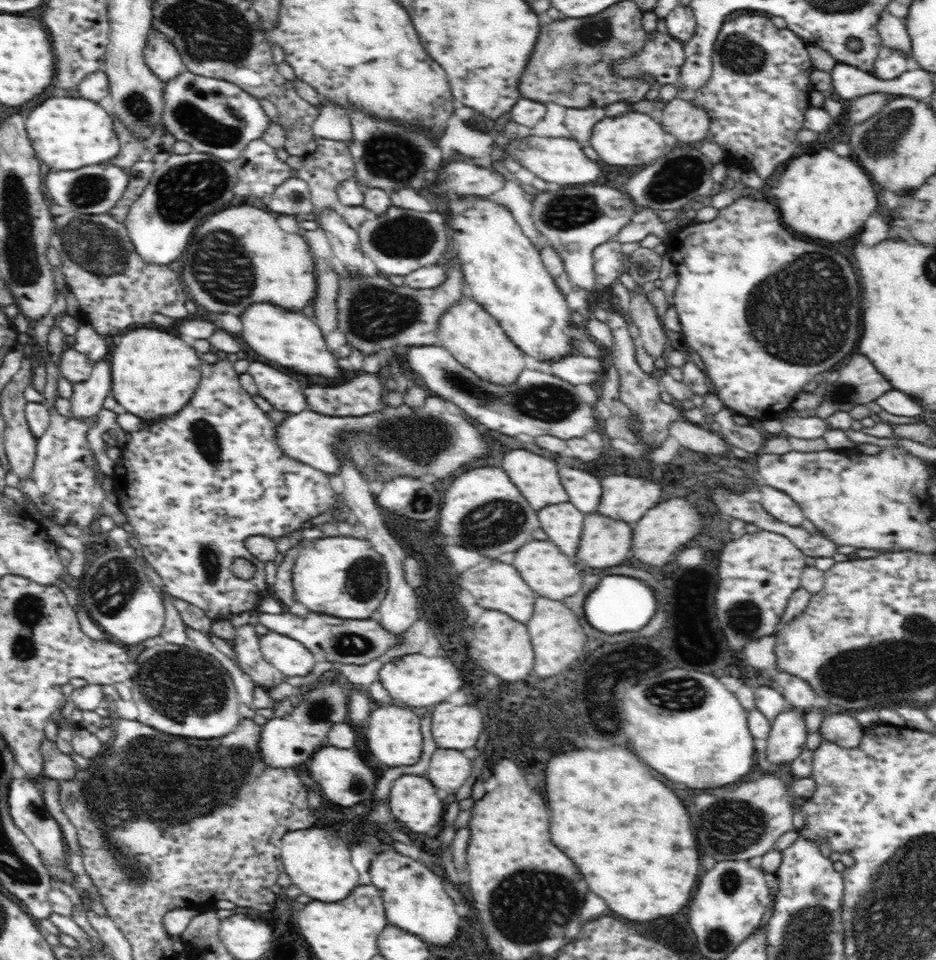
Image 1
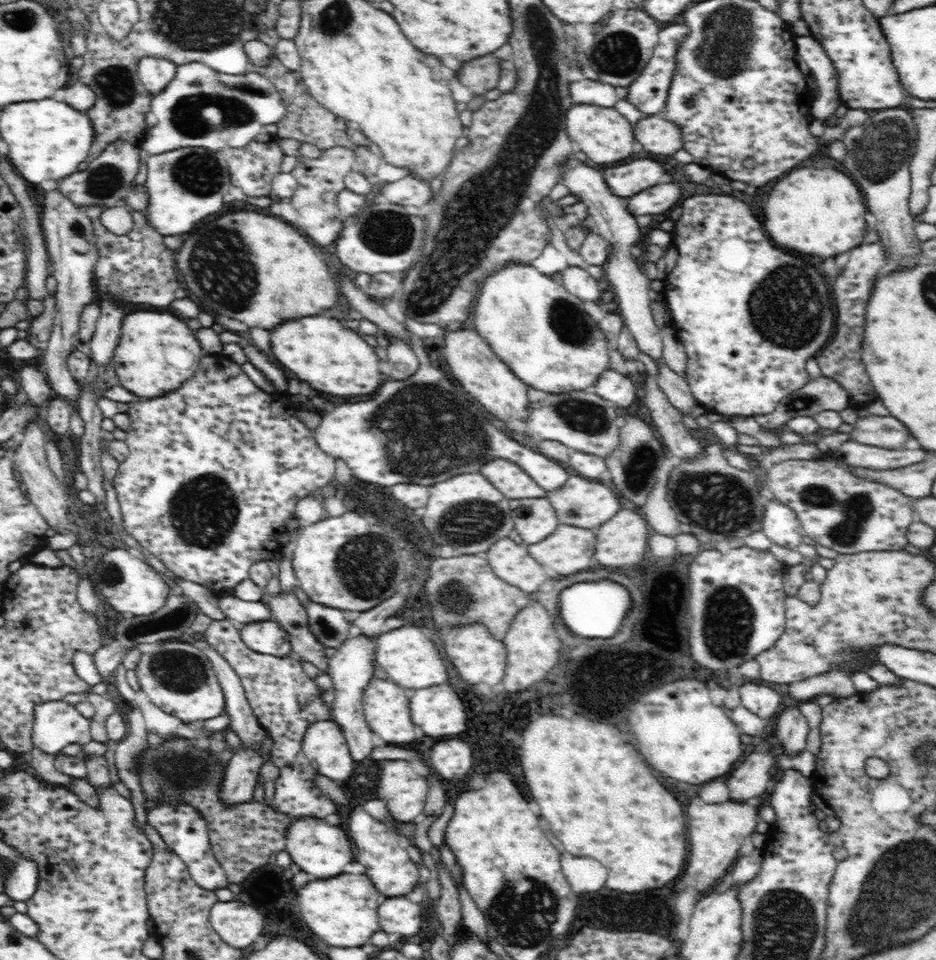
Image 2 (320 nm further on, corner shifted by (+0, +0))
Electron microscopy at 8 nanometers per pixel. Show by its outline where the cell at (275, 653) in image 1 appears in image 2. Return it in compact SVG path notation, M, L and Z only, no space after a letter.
M262 620L243 624L239 630L246 646L274 658L292 656L287 632L276 620Z

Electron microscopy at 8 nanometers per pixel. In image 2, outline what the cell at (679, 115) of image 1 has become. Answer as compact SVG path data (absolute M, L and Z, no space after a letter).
M660 115L642 117L632 125L632 133L644 150L652 154L672 155L682 148L680 127Z

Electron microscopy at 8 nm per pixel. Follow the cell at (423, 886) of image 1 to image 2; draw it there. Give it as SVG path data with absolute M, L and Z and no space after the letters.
M356 806L348 818L348 836L354 842L354 860L360 862L373 885L385 897L400 897L408 894L418 884L419 866L408 857L406 849L398 844L396 831L386 826L383 821L372 817L362 806Z

